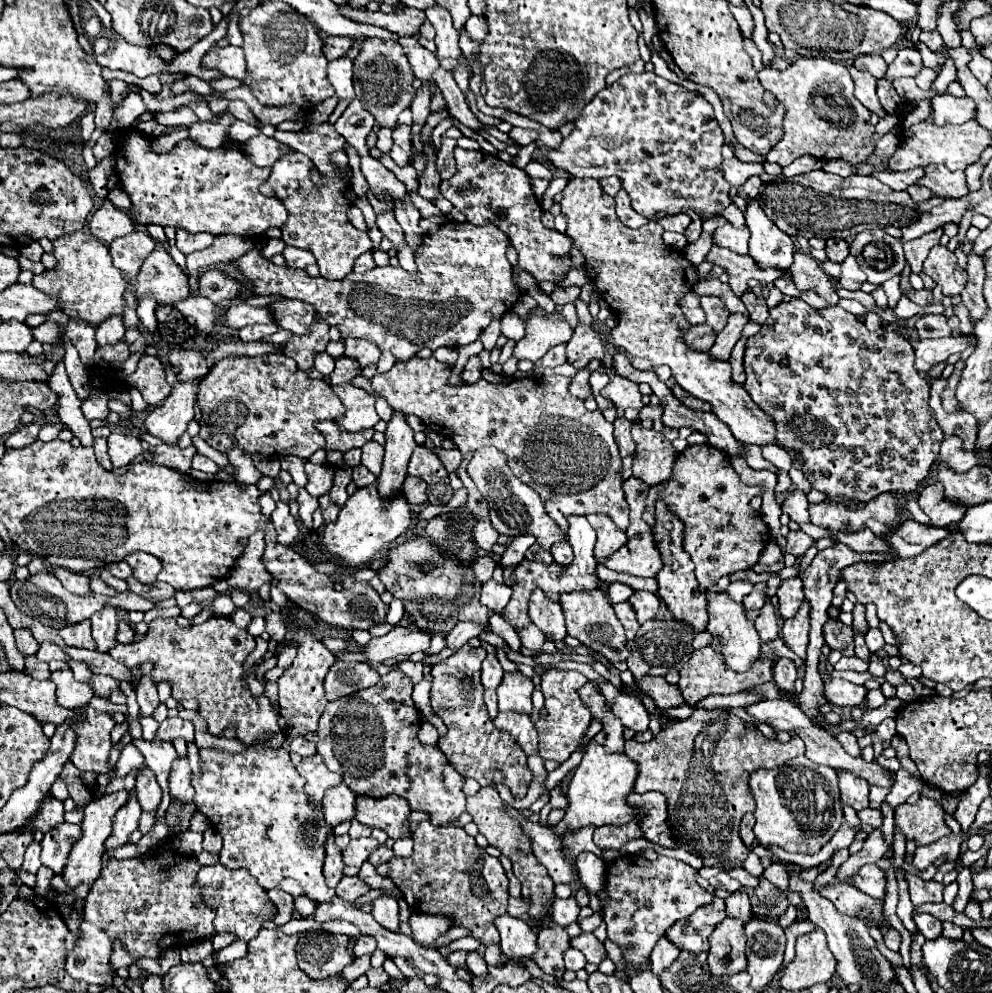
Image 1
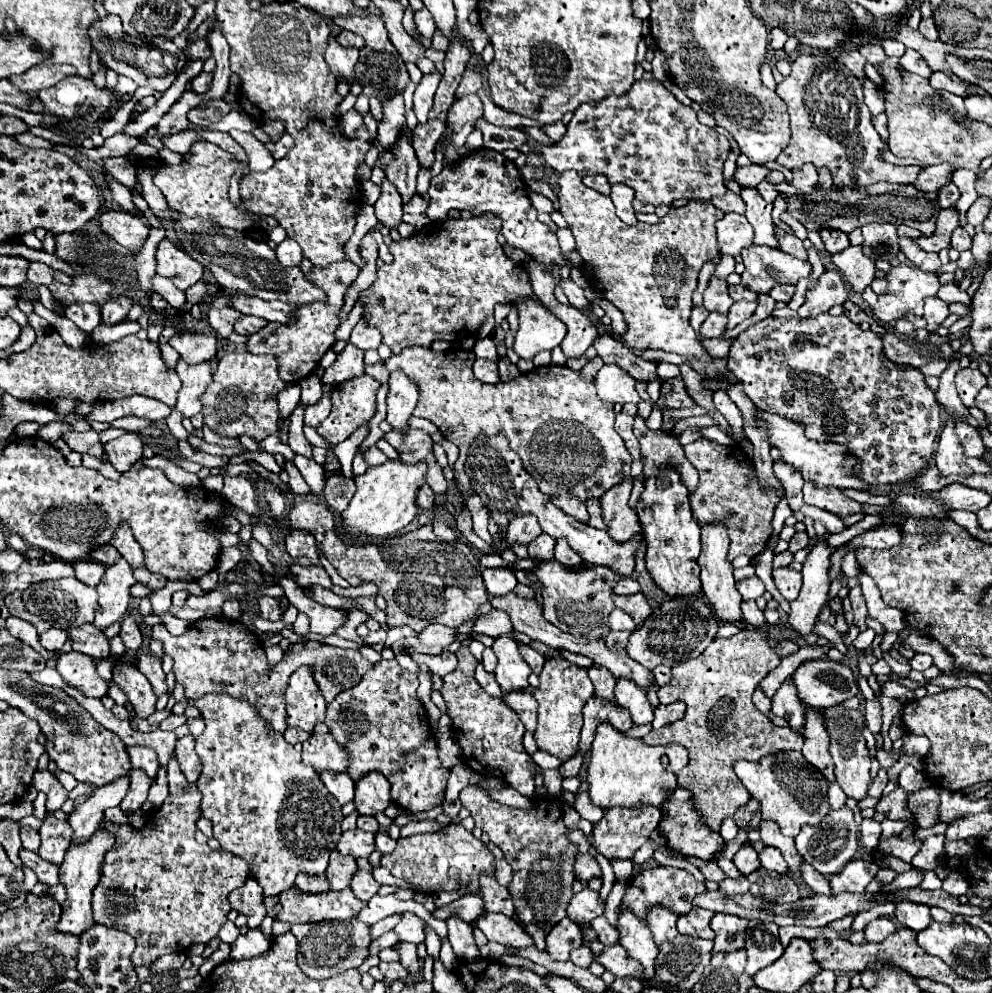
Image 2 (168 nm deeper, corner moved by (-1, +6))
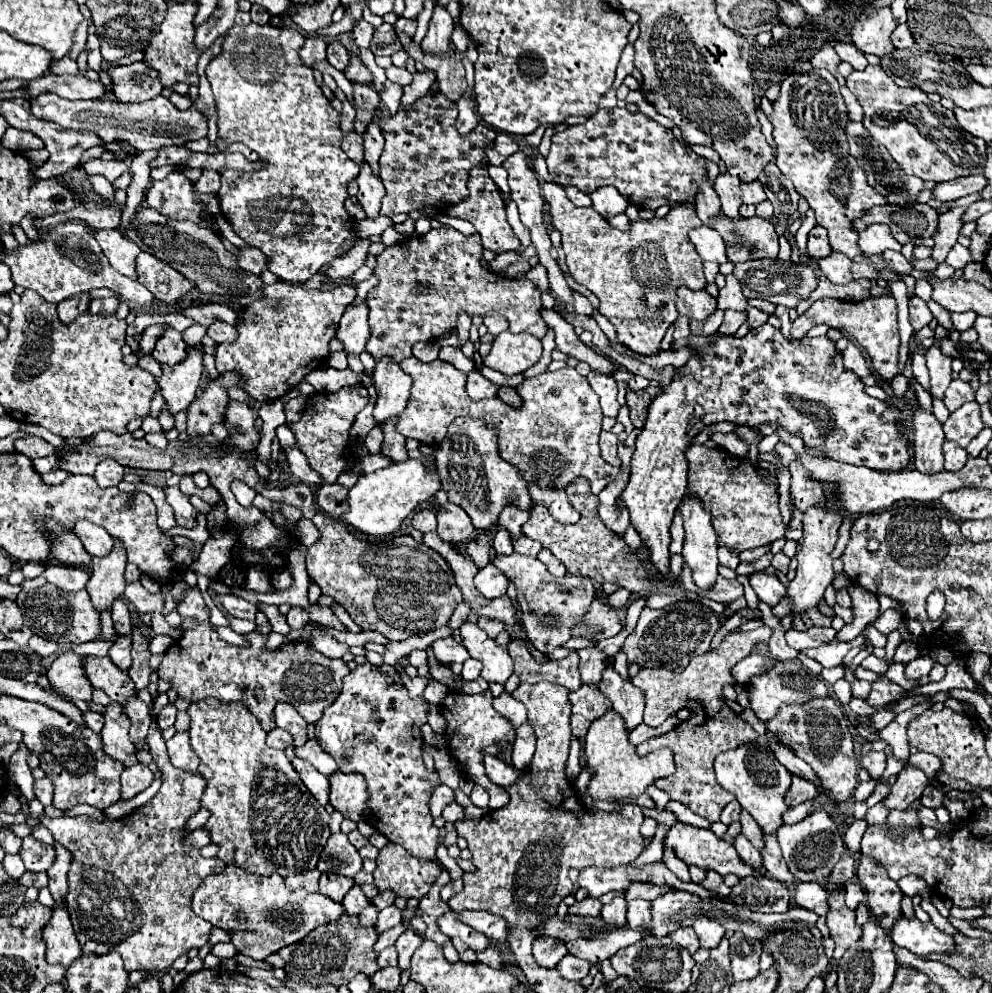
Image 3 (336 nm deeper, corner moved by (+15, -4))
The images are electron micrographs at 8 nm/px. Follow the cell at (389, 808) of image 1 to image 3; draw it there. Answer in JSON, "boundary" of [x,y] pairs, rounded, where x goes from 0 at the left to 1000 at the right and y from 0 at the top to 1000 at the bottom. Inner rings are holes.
{"boundary":[[[337,777],[333,781],[333,810],[357,828],[363,828],[371,810],[369,785],[363,779]]]}

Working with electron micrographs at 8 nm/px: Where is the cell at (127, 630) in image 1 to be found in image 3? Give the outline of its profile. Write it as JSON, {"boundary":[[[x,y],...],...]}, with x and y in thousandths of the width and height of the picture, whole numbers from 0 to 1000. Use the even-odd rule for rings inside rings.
{"boundary":[[[119,640],[119,645],[113,649],[109,661],[113,663],[113,667],[121,673],[121,675],[129,675],[131,673],[131,649],[133,645],[129,640]]]}

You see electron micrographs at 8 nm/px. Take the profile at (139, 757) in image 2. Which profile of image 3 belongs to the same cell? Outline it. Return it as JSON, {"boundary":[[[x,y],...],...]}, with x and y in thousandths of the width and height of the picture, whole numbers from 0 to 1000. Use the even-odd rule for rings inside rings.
{"boundary":[[[109,709],[105,715],[105,733],[103,733],[103,747],[105,757],[115,765],[123,767],[127,773],[139,769],[135,759],[135,749],[129,743],[129,723],[123,719],[119,709]]]}

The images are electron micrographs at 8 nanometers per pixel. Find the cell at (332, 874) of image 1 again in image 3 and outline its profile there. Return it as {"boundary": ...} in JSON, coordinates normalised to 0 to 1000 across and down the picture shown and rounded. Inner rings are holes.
{"boundary":[[[325,880],[323,882],[323,900],[343,908],[347,900],[357,892],[357,886],[351,882],[339,882],[339,880]]]}

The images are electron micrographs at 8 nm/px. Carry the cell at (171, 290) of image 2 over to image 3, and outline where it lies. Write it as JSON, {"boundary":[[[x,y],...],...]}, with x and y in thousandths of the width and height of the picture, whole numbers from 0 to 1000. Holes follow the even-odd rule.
{"boundary":[[[69,224],[54,228],[44,236],[40,234],[36,244],[18,248],[16,252],[8,254],[4,258],[4,266],[12,272],[14,286],[38,294],[44,302],[52,306],[58,306],[60,302],[67,302],[79,294],[87,294],[93,290],[111,290],[133,308],[147,308],[155,304],[155,298],[149,290],[141,288],[139,282],[133,282],[117,274],[109,266],[109,260],[105,258],[103,250],[95,242],[95,238],[87,234],[83,226]]]}

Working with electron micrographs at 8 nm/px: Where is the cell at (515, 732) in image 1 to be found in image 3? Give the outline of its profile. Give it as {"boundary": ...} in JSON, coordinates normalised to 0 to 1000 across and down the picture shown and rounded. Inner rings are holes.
{"boundary":[[[508,697],[504,703],[498,703],[498,715],[502,719],[506,719],[518,733],[526,731],[532,725],[532,717],[530,717],[528,709],[518,705],[512,697]]]}

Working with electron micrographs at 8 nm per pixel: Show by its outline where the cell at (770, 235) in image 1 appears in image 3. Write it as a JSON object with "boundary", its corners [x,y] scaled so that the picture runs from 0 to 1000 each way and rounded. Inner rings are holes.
{"boundary":[[[734,173],[732,175],[724,175],[724,179],[720,183],[720,191],[722,191],[722,195],[728,201],[728,213],[734,220],[738,220],[738,222],[748,220],[746,218],[746,207],[748,207],[748,201],[746,201],[746,181],[736,177]]]}

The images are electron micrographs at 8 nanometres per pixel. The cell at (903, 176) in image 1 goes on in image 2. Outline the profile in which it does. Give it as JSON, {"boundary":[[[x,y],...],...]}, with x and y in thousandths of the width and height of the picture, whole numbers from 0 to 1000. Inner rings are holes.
{"boundary":[[[946,165],[946,167],[935,167],[927,173],[925,181],[921,183],[921,187],[929,193],[946,193],[948,189],[952,189],[954,185],[960,183],[960,175],[964,173],[964,167],[956,167],[956,165]]]}

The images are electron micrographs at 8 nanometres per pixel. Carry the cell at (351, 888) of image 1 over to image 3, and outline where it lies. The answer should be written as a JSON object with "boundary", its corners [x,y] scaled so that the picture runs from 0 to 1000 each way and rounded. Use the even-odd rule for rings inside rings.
{"boundary":[[[357,890],[357,892],[351,896],[351,900],[347,902],[347,906],[345,906],[345,912],[347,912],[347,916],[349,916],[351,920],[363,920],[363,916],[365,916],[367,912],[371,912],[371,910],[373,910],[373,906],[365,900],[365,896],[363,896],[361,890]]]}

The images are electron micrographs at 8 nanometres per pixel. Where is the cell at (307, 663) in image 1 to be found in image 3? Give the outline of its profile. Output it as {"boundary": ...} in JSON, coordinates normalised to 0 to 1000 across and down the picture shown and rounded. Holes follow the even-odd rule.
{"boundary":[[[282,707],[276,713],[276,721],[278,721],[278,731],[292,737],[296,743],[296,751],[304,751],[310,741],[308,741],[308,725],[302,723],[302,719],[298,717],[298,713],[290,707]]]}

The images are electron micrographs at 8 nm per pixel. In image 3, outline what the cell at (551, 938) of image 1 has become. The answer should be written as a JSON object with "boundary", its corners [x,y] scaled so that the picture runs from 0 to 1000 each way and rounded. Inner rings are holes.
{"boundary":[[[544,943],[538,951],[538,965],[546,975],[560,975],[560,971],[573,961],[567,947],[558,943]]]}

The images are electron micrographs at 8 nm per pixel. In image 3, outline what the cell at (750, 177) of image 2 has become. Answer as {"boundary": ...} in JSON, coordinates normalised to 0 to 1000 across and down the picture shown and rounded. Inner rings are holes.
{"boundary":[[[760,181],[760,183],[748,183],[746,191],[748,191],[748,203],[750,205],[764,205],[764,203],[772,201],[770,187],[764,181]]]}

